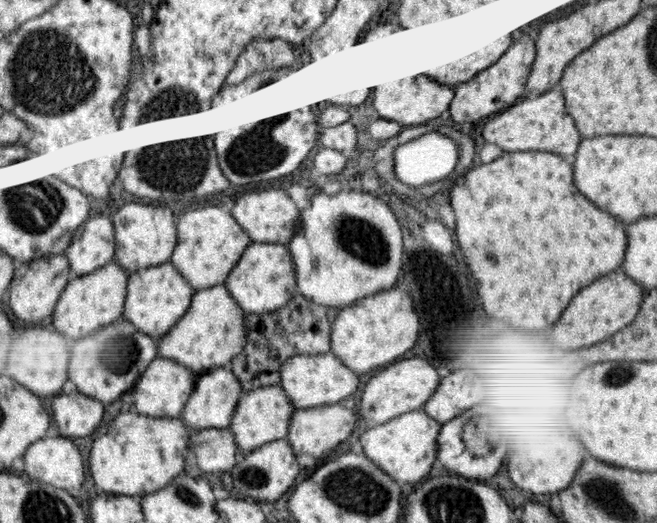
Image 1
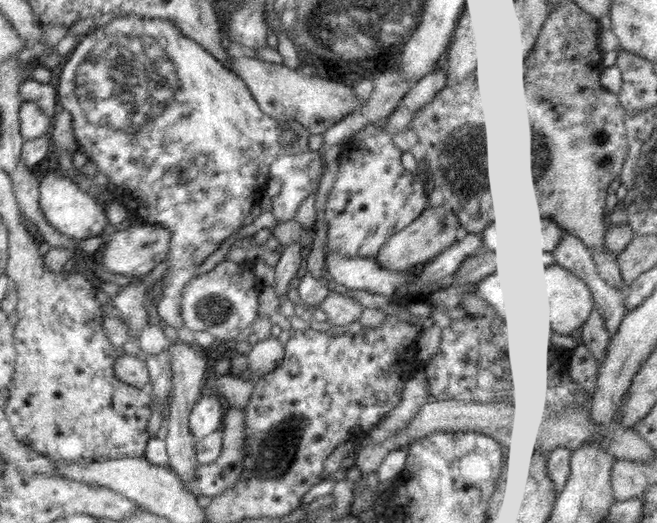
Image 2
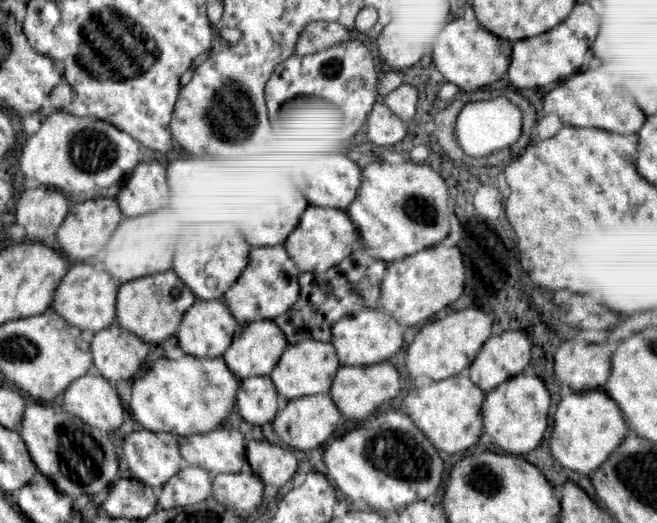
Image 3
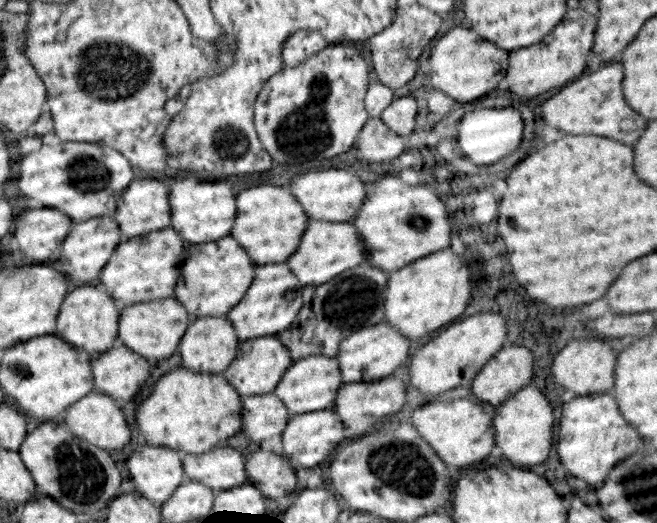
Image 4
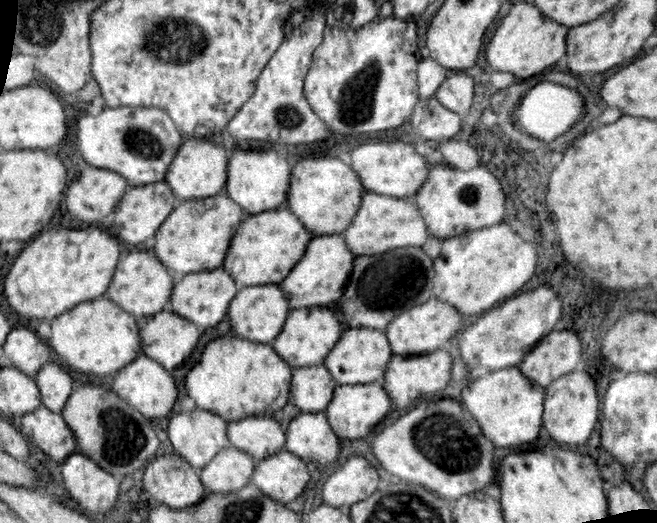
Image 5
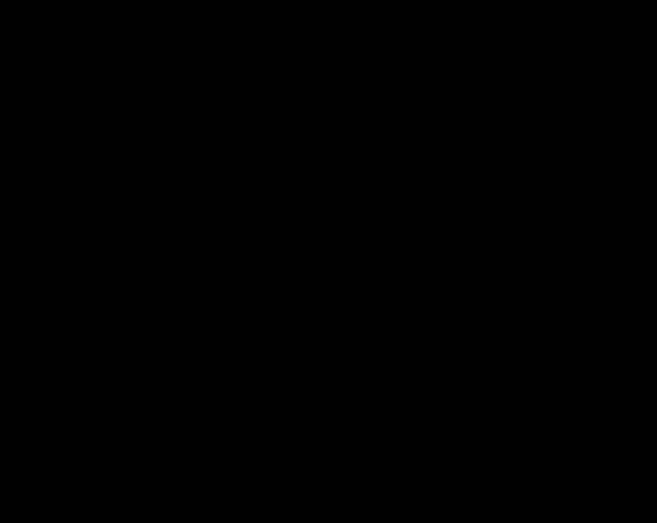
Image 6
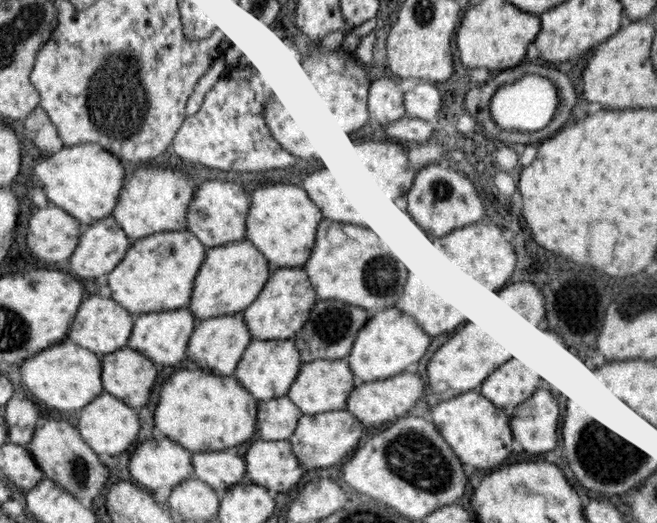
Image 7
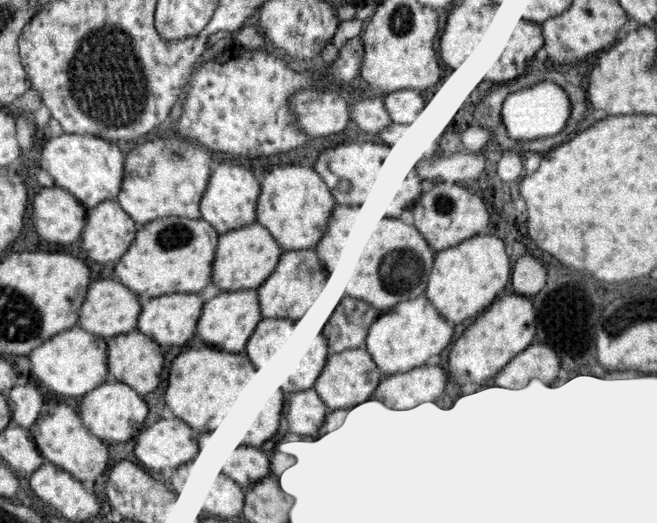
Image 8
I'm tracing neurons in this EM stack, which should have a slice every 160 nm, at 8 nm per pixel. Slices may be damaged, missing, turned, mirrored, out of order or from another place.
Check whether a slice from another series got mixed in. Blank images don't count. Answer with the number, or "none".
2

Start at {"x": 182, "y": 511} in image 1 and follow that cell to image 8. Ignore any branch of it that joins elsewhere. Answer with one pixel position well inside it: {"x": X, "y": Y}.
{"x": 245, "y": 465}

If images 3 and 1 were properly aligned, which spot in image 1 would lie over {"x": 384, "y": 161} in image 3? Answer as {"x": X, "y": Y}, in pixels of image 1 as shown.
{"x": 332, "y": 190}

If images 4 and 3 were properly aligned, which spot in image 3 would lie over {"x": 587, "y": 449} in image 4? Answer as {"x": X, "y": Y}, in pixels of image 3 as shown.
{"x": 589, "y": 436}

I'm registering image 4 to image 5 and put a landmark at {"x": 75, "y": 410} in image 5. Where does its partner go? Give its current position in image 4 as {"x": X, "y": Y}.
{"x": 36, "y": 445}

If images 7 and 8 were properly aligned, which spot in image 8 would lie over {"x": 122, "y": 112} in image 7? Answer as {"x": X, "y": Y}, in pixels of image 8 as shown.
{"x": 113, "y": 100}

